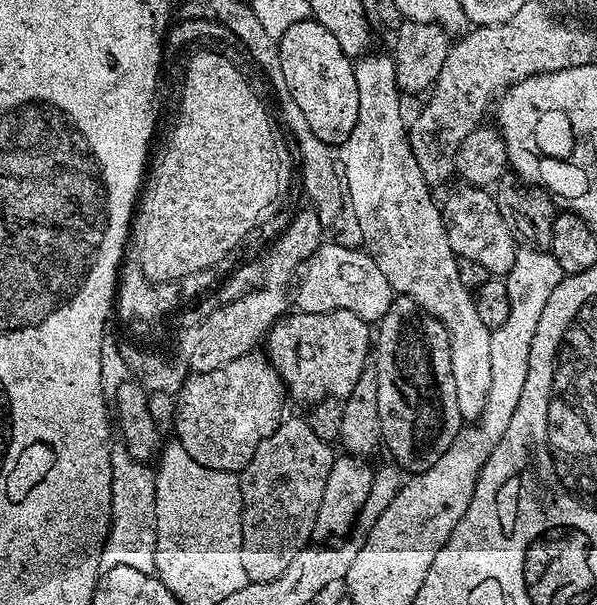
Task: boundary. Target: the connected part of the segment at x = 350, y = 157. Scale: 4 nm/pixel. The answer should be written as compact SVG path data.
M388 55L368 56L361 56L354 65L354 83L358 83L358 123L354 123L350 139L346 139L338 153L342 177L346 182L346 199L354 207L354 219L358 219L358 227L362 227L363 244L376 262L378 271L382 271L382 275L390 283L393 294L412 297L414 303L418 303L429 318L437 317L441 327L448 332L446 365L454 375L458 411L465 422L472 423L481 416L491 387L490 351L493 330L482 323L482 319L478 319L473 290L462 285L458 276L457 255L448 242L441 206L432 198L433 190L426 183L422 169L418 167L416 157L412 154L406 121L404 125L400 101L396 98L398 88L394 60Z

